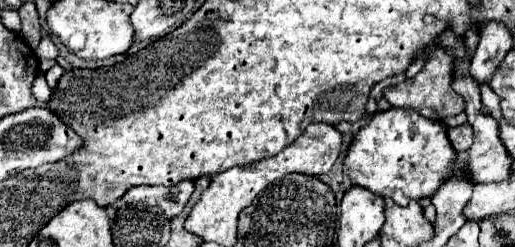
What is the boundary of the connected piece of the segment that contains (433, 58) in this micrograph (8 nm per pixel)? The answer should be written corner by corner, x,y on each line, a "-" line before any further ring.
434,48
426,56
426,66
422,68
422,72
418,72
410,80
404,80
402,84
386,88
384,98
392,106
412,108
412,110
420,112
422,116
426,116
430,120
442,120
442,118
448,118
448,116
456,116
456,114
466,110
466,104
464,104
464,98
458,92
454,92
454,88
452,88
454,68
456,68
456,64
454,64
452,54
448,54
444,48

